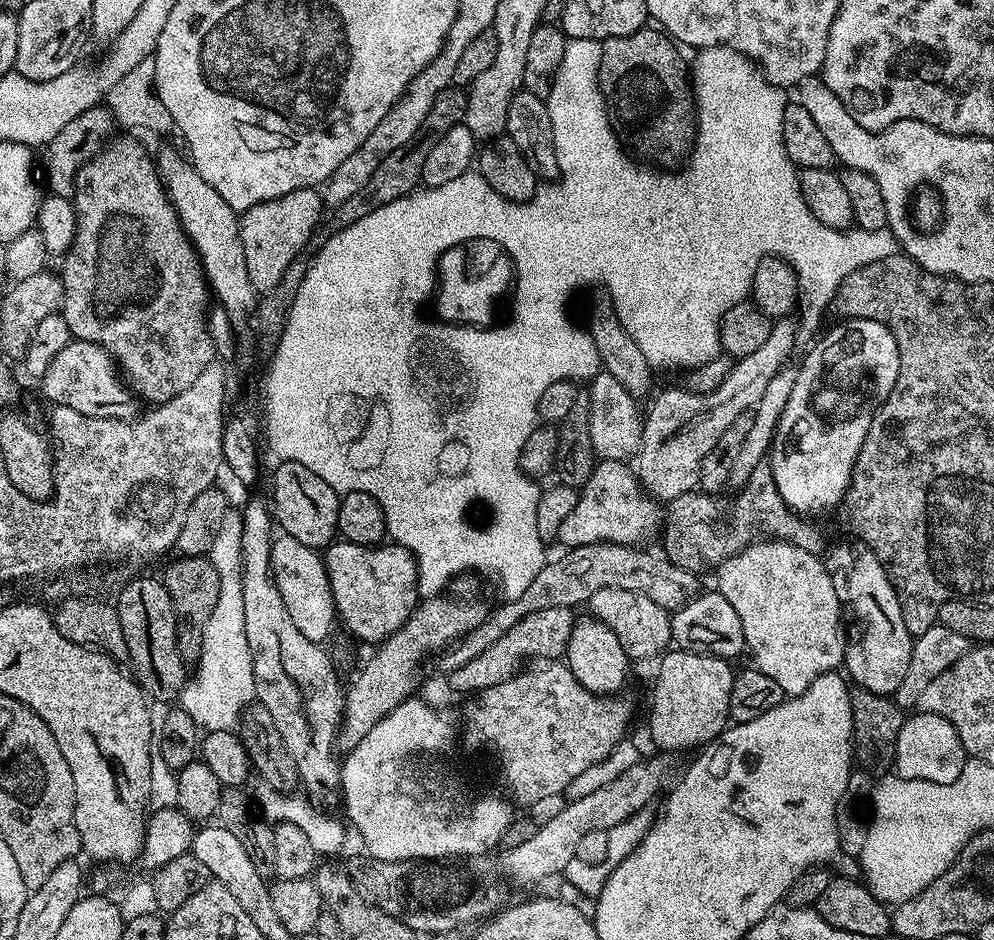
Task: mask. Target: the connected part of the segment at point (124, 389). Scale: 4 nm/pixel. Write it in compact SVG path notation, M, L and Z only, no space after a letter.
M73 338L69 344L62 346L58 358L50 362L50 370L46 370L42 384L45 398L52 400L53 405L70 406L70 410L78 410L78 414L94 418L130 420L138 412L137 397L126 383L112 355L89 340Z

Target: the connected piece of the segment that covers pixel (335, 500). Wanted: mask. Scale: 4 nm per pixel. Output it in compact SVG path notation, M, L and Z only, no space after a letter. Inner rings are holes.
M280 460L272 476L272 500L270 511L279 531L290 538L298 538L302 546L323 550L337 539L338 506L341 493L334 491L314 470L302 466L302 462Z

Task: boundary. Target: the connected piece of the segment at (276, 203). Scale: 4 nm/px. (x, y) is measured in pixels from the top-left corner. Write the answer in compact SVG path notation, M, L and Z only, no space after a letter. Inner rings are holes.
M303 188L282 194L282 198L274 198L270 202L255 204L240 216L242 250L246 250L246 274L250 274L250 282L257 293L267 294L278 287L288 267L307 246L320 220L320 211L325 211L325 208L321 193L316 188Z

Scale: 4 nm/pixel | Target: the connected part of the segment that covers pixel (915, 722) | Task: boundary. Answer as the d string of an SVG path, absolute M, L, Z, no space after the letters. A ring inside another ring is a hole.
M913 711L905 719L902 730L898 730L894 772L904 780L949 784L954 782L954 778L958 778L958 774L962 774L965 759L966 753L962 738L958 738L958 730L954 730L954 726L950 726L950 722L946 722L946 718L938 714Z

